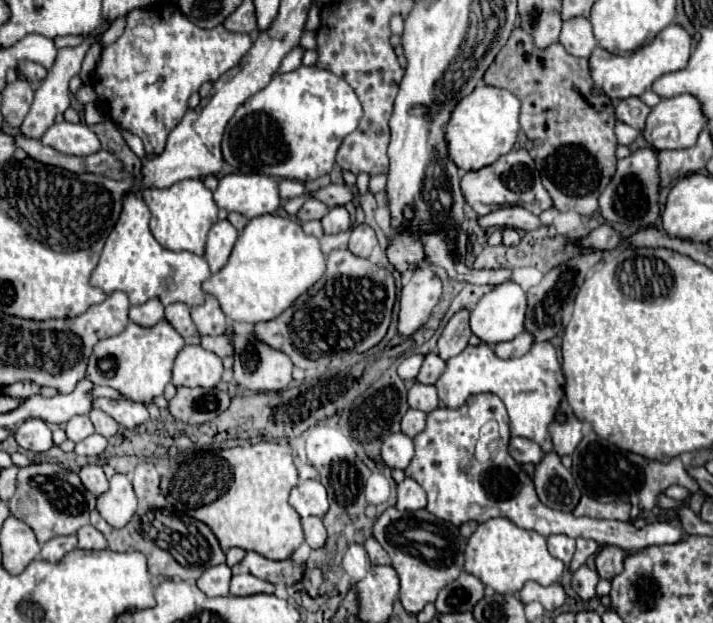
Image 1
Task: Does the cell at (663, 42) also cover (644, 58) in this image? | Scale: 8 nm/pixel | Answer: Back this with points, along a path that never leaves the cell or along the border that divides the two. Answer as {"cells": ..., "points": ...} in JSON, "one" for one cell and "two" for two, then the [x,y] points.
{"cells":"one","points":[[658,52]]}

